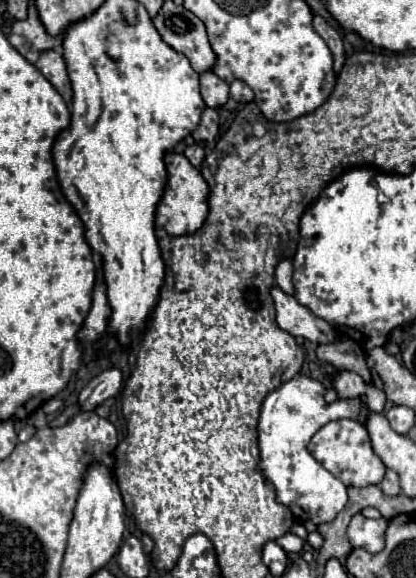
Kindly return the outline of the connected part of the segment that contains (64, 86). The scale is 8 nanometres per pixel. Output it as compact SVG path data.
M49 50L49 52L43 52L39 62L35 64L43 76L53 84L53 88L63 96L63 100L67 104L71 104L71 98L73 98L73 90L71 90L71 82L69 82L69 76L67 76L67 68L65 68L65 60L63 56L57 52L57 50Z

